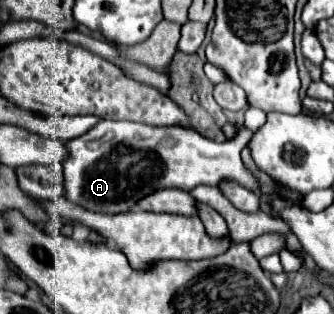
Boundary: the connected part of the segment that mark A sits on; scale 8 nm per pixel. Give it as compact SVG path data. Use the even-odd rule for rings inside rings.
M103 119L91 127L89 133L71 139L65 145L69 149L69 159L63 163L65 197L89 211L115 215L129 211L143 195L163 187L191 191L197 185L217 185L221 179L231 179L259 195L259 183L247 171L239 155L251 135L253 131L241 125L237 137L225 143L215 143L181 125L155 127Z

